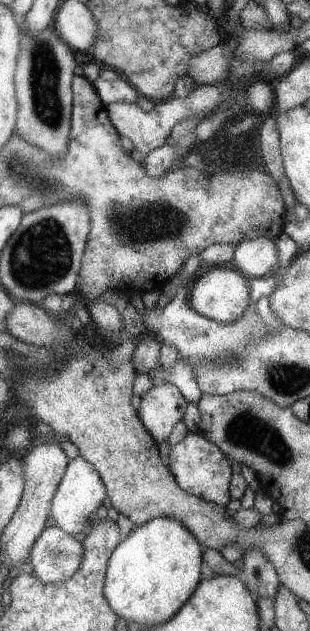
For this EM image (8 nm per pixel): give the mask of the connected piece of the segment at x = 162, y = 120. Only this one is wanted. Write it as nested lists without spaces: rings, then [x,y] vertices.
[[[198,85],[185,99],[170,97],[168,100],[155,101],[149,111],[143,110],[135,102],[117,102],[106,107],[107,115],[117,133],[127,136],[144,155],[168,143],[172,128],[183,118],[205,119],[207,112],[225,100],[225,86]]]

